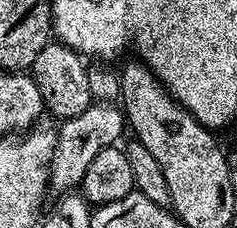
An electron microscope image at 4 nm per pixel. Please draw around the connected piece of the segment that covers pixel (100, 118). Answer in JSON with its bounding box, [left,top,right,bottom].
[49,103,128,195]

